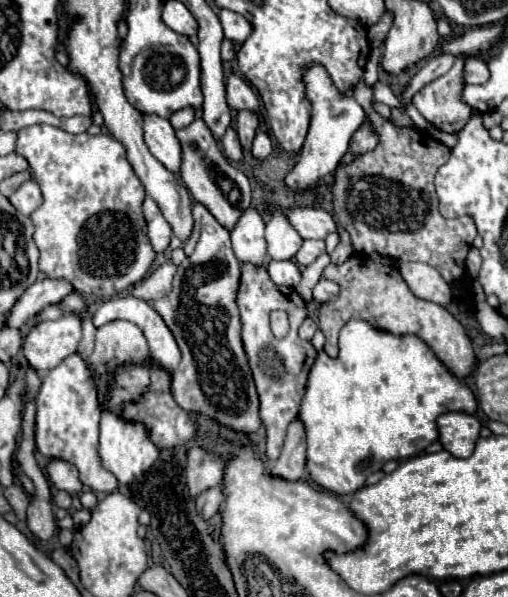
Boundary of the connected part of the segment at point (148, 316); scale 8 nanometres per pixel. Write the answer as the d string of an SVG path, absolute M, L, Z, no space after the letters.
M113 297L113 299L103 301L103 305L95 313L95 327L101 327L101 325L105 325L109 321L115 321L115 319L127 319L127 321L135 323L143 331L143 335L147 337L153 365L157 365L157 367L165 369L169 375L173 375L173 371L177 369L177 365L181 361L181 353L179 353L179 347L177 347L171 331L167 329L163 319L157 315L157 311L151 307L151 303L147 303L143 299L137 299L137 297L117 297L117 299Z

